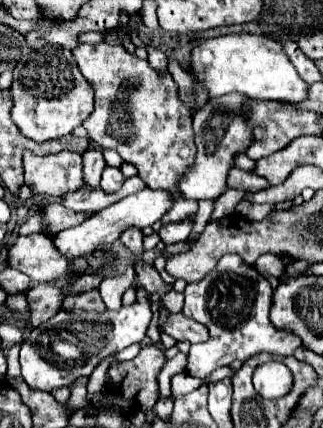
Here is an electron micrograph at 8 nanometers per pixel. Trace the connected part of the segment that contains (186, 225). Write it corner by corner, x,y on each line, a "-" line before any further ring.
185,218
185,220
179,220
179,222
171,222
169,226
161,226
159,230
159,236
165,244
175,244
175,242
181,242
181,240
187,240
191,230
193,230
193,222
191,218

